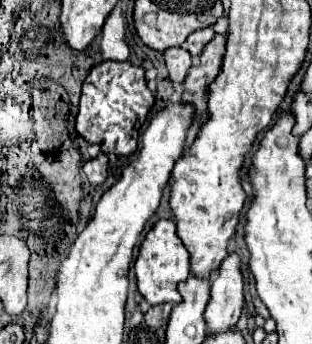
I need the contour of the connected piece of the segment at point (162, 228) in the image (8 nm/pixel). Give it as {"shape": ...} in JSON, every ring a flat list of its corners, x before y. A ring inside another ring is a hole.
{"shape":[[159,219,145,235,139,247,139,257,135,261,135,275,137,275,137,287,147,303,159,305,159,303,181,301,177,285,189,277,189,253,183,247,181,239,177,237,175,221]]}

